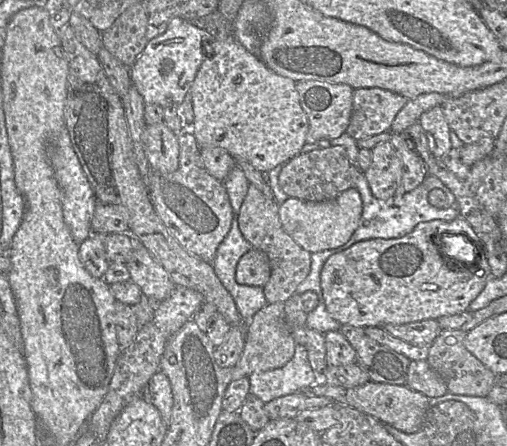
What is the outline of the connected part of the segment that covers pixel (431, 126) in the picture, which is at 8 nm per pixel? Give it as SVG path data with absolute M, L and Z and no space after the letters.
M436 106L424 112L419 123L425 133L430 153L441 158L452 147L450 142L450 127L443 115L442 106Z

